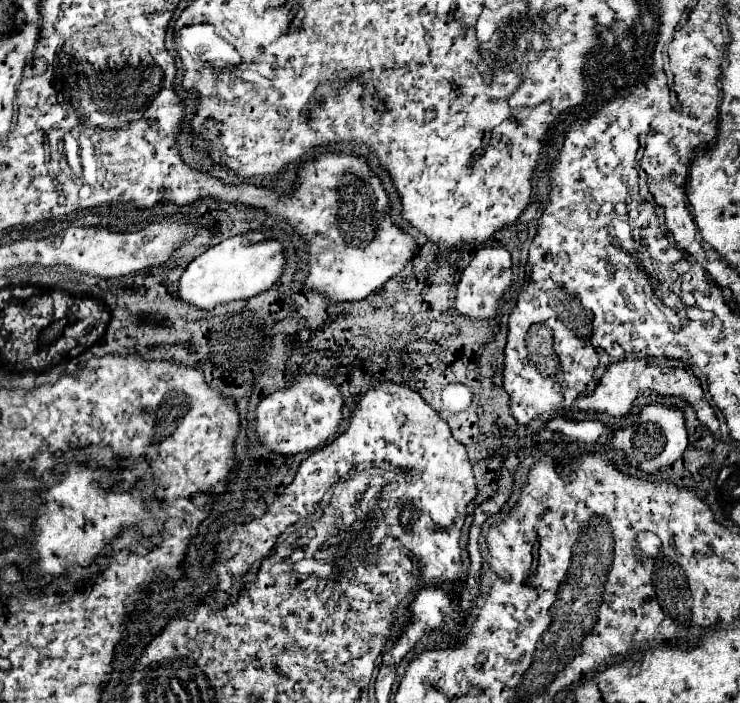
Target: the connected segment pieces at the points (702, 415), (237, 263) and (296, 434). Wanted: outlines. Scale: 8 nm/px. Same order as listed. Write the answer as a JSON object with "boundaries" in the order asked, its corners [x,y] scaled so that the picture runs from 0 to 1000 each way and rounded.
{"boundaries":[[[[950,553],[949,559],[951,559],[951,568],[946,568],[946,576],[941,576],[941,582],[938,582],[938,585],[941,585],[941,593],[943,593],[943,599],[946,599],[957,613],[961,613],[966,622],[976,622],[970,593],[965,590],[965,582],[957,576]]],[[[330,331],[284,351],[278,360],[265,366],[246,388],[238,411],[238,422],[246,431],[262,434],[265,440],[284,442],[300,431],[322,425],[338,425],[365,411],[378,388],[384,385],[381,349],[370,340],[359,340],[354,331]]],[[[435,533],[397,536],[395,548],[357,565],[346,582],[349,630],[376,647],[424,642],[454,616],[462,596],[462,562],[457,550]]]]}

